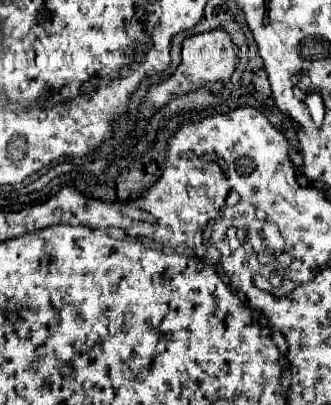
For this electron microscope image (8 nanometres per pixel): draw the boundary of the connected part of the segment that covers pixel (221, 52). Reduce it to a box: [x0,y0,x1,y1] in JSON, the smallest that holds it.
[147,29,239,109]

